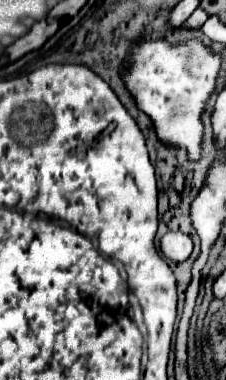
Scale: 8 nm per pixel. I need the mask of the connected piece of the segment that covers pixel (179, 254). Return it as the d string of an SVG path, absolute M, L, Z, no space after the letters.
M168 232L160 240L160 250L168 260L184 262L192 254L192 240L182 232Z

